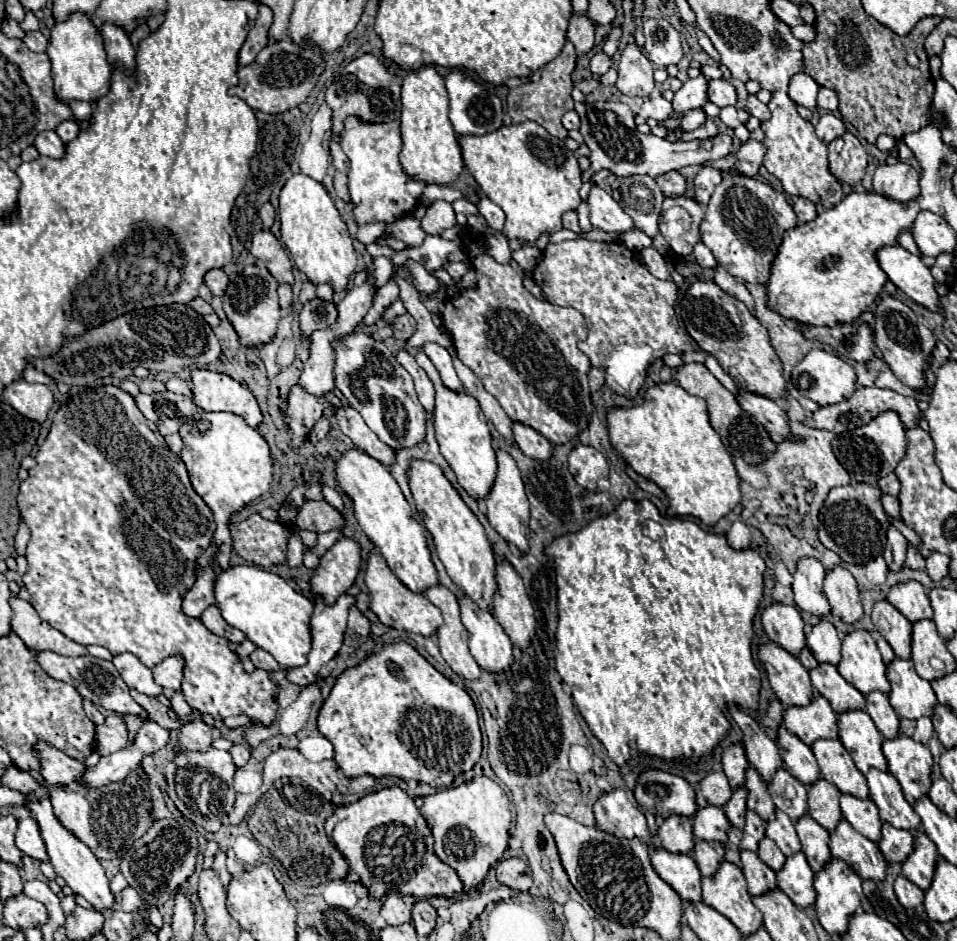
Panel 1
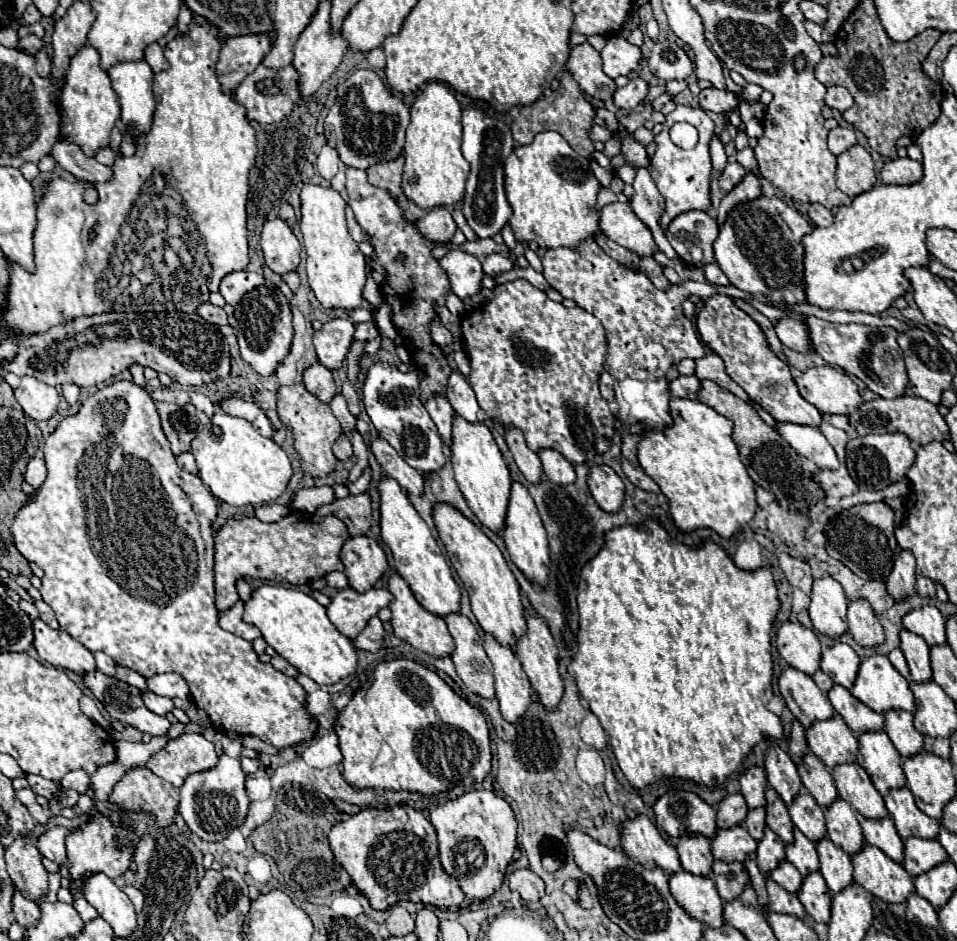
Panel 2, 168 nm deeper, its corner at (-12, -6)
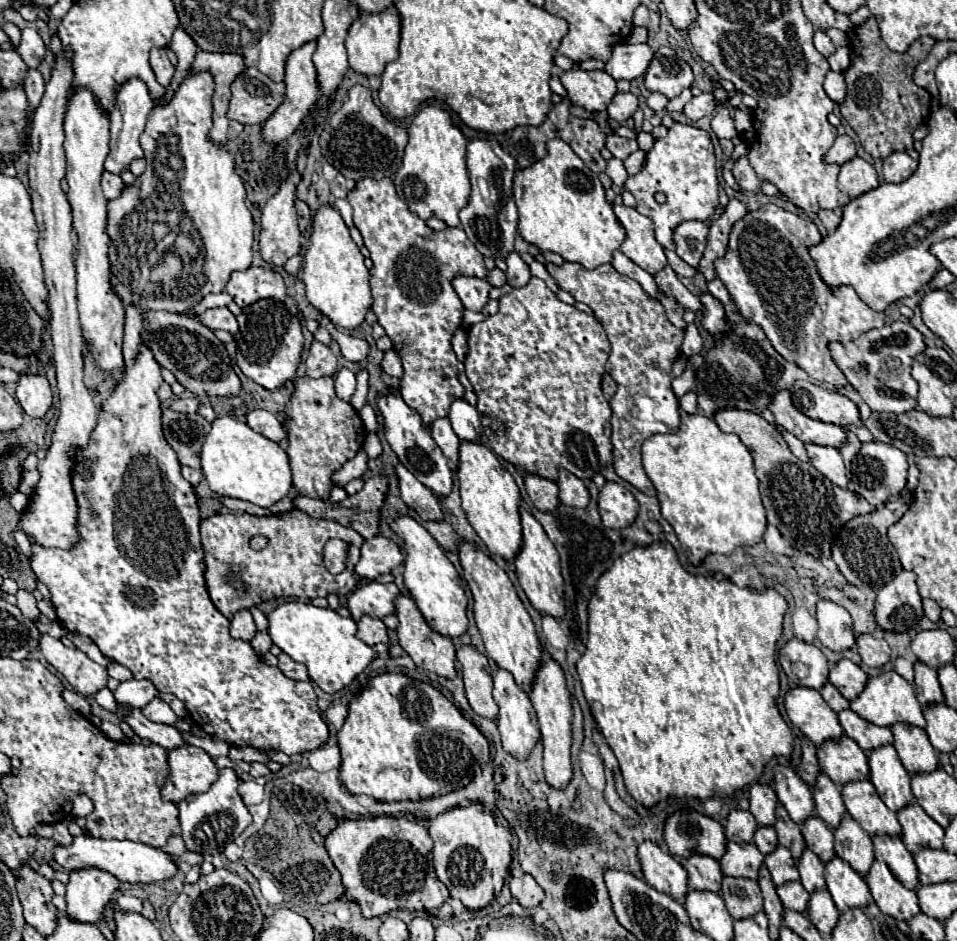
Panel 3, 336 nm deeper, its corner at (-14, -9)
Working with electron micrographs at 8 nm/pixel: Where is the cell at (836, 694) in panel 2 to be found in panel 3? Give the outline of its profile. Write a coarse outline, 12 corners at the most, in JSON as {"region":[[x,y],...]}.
{"region":[[852,709],[840,725],[864,751],[892,743],[890,727],[878,727]]}

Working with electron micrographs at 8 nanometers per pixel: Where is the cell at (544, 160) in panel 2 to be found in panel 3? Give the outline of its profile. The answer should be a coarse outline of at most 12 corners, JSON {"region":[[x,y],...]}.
{"region":[[562,139],[514,173],[518,233],[594,269],[624,241]]}

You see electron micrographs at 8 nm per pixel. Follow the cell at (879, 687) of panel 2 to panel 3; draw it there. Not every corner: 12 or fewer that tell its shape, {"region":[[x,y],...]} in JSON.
{"region":[[896,671],[870,677],[850,709],[890,727],[926,725],[914,687]]}

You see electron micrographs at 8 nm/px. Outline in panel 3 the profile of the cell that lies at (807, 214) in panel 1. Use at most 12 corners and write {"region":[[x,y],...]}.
{"region":[[826,209],[818,211],[820,223],[828,233],[840,223],[840,215]]}

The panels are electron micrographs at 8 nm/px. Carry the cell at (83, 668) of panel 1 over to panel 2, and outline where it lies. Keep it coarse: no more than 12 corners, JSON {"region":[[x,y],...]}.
{"region":[[100,670],[84,684],[112,718],[150,736],[164,736],[170,722],[150,712],[126,682]]}

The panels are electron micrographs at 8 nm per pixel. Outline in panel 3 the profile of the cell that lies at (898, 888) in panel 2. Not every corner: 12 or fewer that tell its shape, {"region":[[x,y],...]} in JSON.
{"region":[[884,861],[864,879],[882,913],[910,921],[920,911]]}

